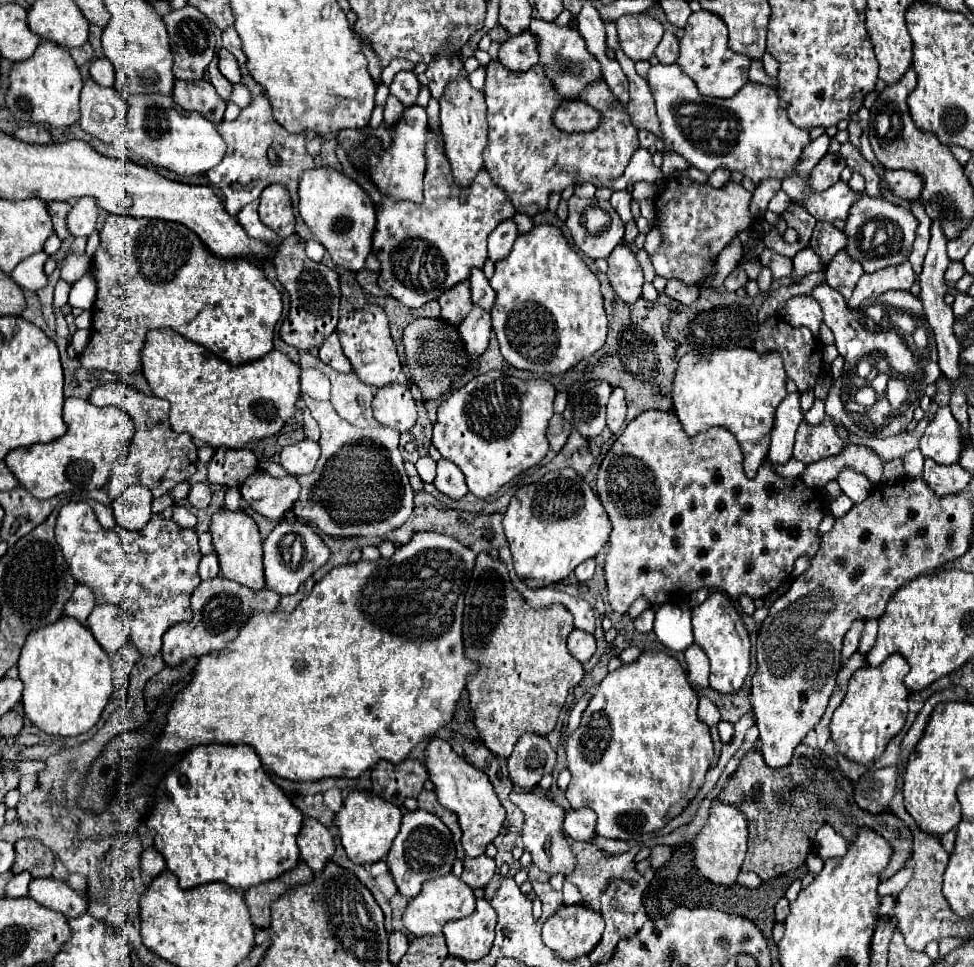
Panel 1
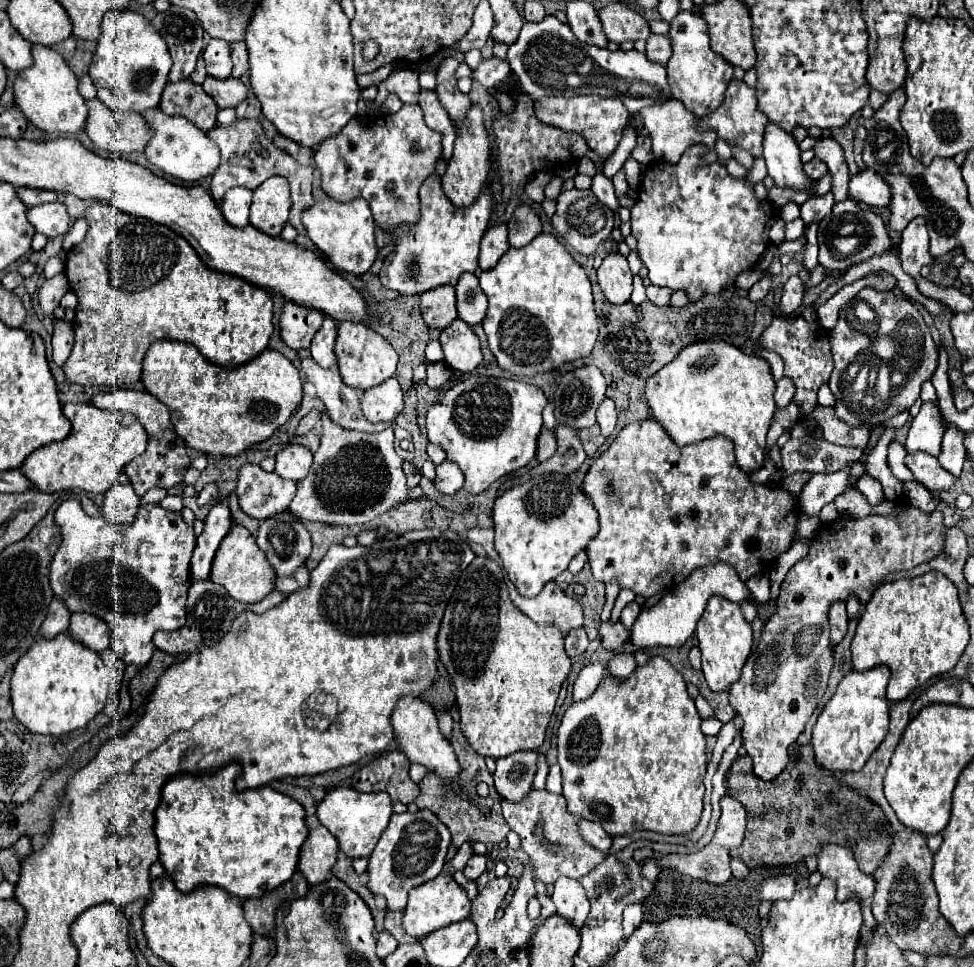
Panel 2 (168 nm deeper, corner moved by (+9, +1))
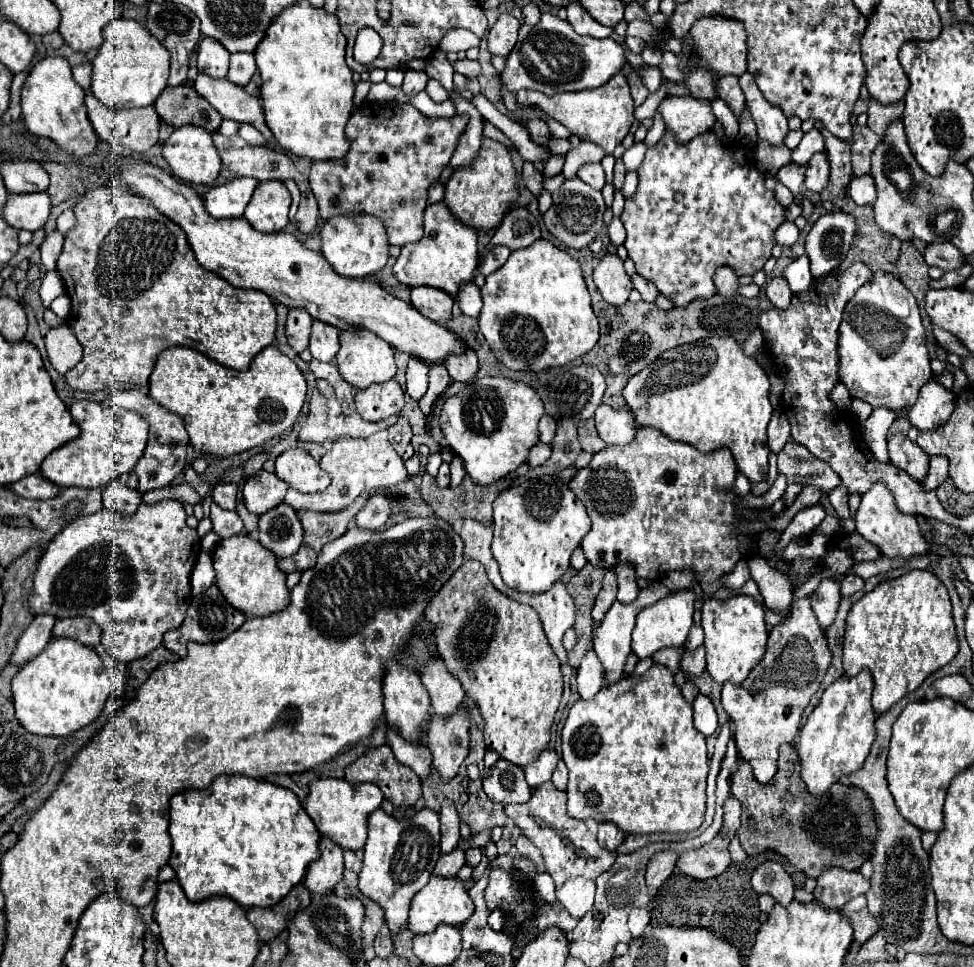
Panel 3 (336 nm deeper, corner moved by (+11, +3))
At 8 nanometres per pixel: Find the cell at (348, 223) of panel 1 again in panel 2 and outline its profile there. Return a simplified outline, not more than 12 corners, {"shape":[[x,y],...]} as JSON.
{"shape":[[325,196],[303,214],[313,244],[337,270],[361,276],[379,252],[361,198]]}

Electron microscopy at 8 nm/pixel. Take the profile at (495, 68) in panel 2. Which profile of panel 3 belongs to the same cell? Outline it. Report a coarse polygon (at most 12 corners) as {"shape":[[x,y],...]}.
{"shape":[[469,58],[453,64],[455,72],[477,78],[481,74],[479,60]]}

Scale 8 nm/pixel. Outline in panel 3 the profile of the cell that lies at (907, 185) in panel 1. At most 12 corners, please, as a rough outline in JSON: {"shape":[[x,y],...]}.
{"shape":[[869,174],[851,178],[847,192],[855,204],[871,206],[877,198]]}

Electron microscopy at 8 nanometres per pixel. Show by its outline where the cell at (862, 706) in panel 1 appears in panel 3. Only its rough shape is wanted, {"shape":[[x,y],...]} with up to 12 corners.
{"shape":[[869,670],[823,692],[801,728],[801,778],[823,796],[877,734]]}

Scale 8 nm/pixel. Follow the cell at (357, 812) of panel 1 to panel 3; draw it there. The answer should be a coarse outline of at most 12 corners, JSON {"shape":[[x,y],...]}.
{"shape":[[311,782],[305,810],[323,836],[361,850],[381,808],[375,784]]}

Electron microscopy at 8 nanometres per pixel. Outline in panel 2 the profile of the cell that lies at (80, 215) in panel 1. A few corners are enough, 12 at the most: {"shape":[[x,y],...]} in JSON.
{"shape":[[61,202],[27,208],[35,232],[65,234],[71,218]]}

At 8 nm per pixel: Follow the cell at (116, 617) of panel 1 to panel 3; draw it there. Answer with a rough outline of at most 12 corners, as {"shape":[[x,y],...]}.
{"shape":[[89,618],[55,622],[53,636],[93,648],[101,628]]}

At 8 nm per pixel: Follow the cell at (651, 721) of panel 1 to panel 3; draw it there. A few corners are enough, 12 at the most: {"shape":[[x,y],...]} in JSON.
{"shape":[[663,664],[577,700],[567,812],[693,832],[709,756]]}

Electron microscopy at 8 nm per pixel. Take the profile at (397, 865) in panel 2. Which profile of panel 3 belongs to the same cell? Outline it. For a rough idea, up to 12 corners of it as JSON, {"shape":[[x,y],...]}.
{"shape":[[439,814],[369,816],[359,890],[393,934],[441,856]]}

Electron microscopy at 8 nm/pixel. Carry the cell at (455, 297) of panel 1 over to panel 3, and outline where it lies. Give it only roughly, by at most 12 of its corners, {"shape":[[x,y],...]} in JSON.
{"shape":[[431,286],[411,290],[411,304],[429,320],[445,324],[453,298]]}

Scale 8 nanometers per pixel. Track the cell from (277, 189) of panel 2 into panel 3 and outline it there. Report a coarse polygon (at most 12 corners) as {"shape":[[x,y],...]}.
{"shape":[[261,182],[245,208],[259,232],[289,222],[291,192],[283,182]]}

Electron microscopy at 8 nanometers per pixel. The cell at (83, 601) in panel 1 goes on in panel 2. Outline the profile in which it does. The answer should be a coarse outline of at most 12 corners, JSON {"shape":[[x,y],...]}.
{"shape":[[63,602],[49,604],[41,636],[49,640],[65,632],[71,612]]}

